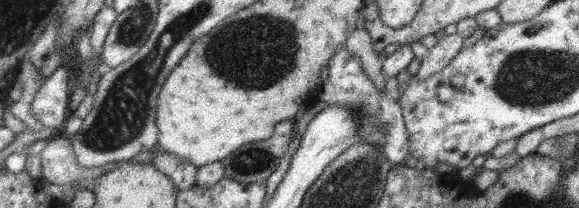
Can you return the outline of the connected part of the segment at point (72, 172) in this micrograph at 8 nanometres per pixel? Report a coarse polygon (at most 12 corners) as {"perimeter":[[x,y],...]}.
{"perimeter":[[56,133],[39,153],[40,179],[52,184],[88,181],[118,161],[82,168],[68,139]]}

